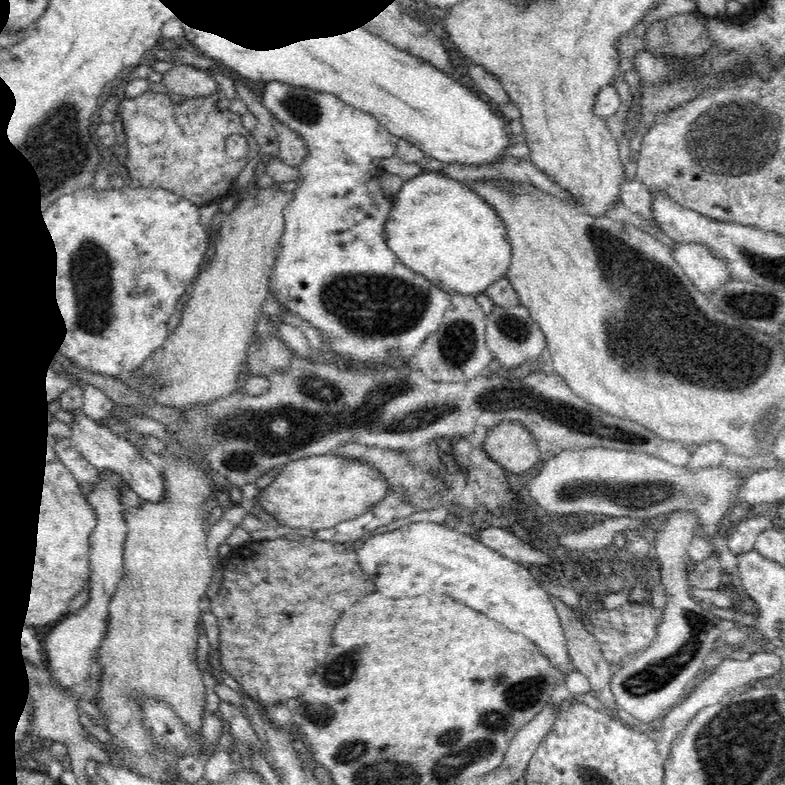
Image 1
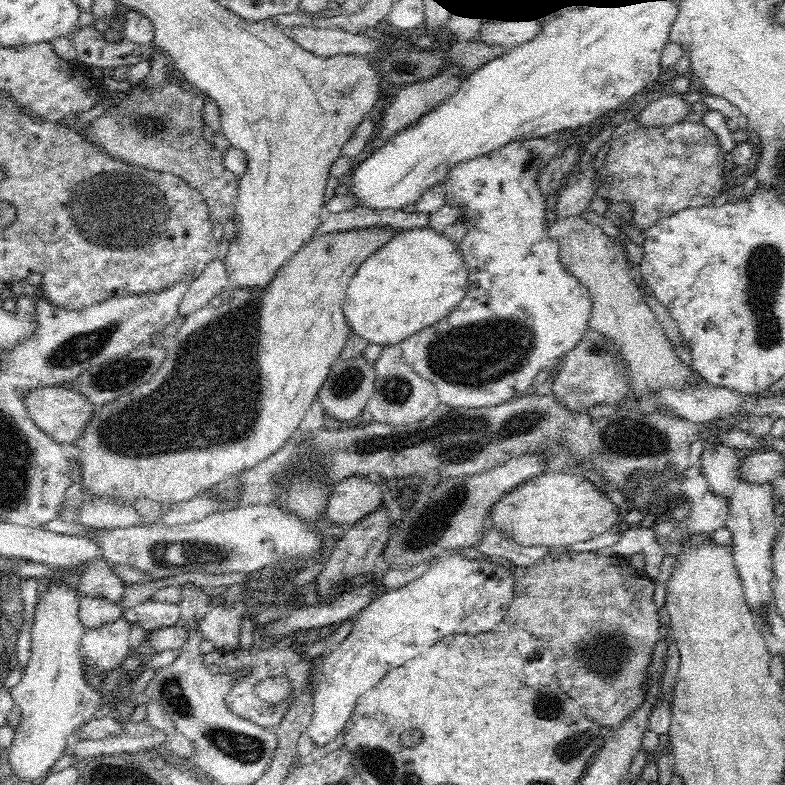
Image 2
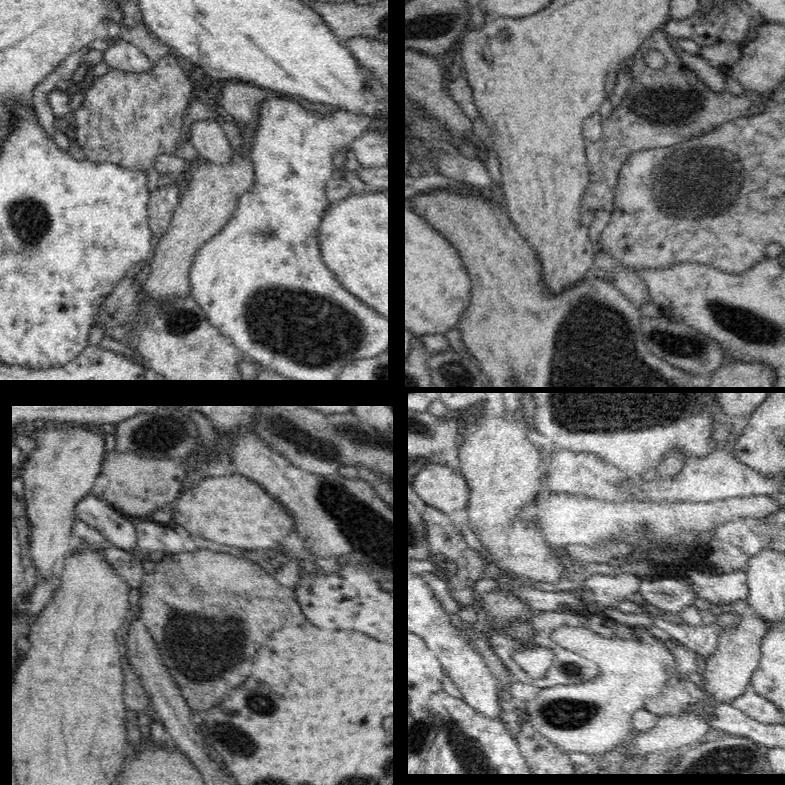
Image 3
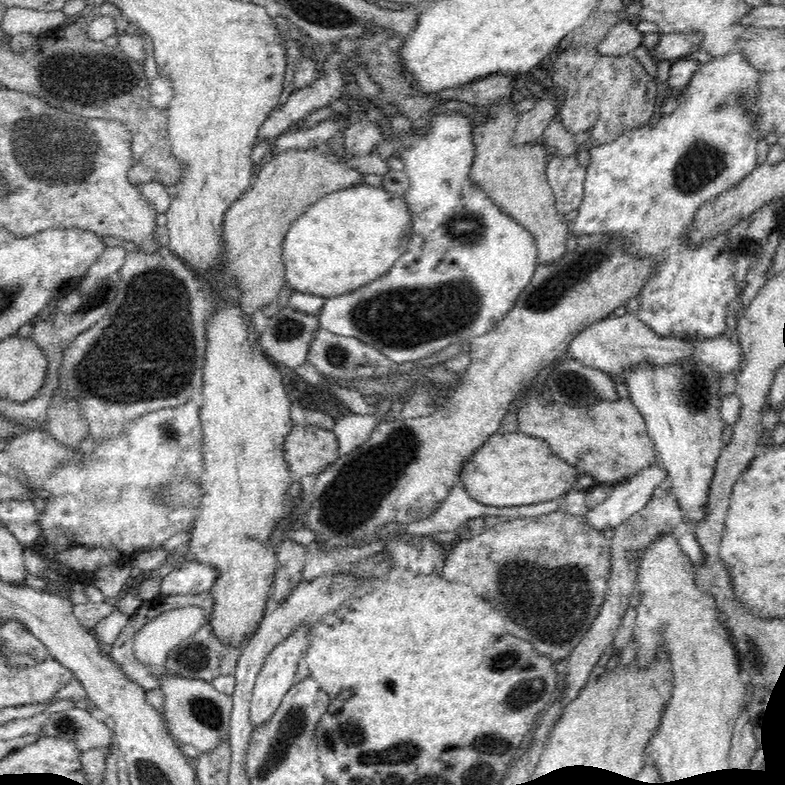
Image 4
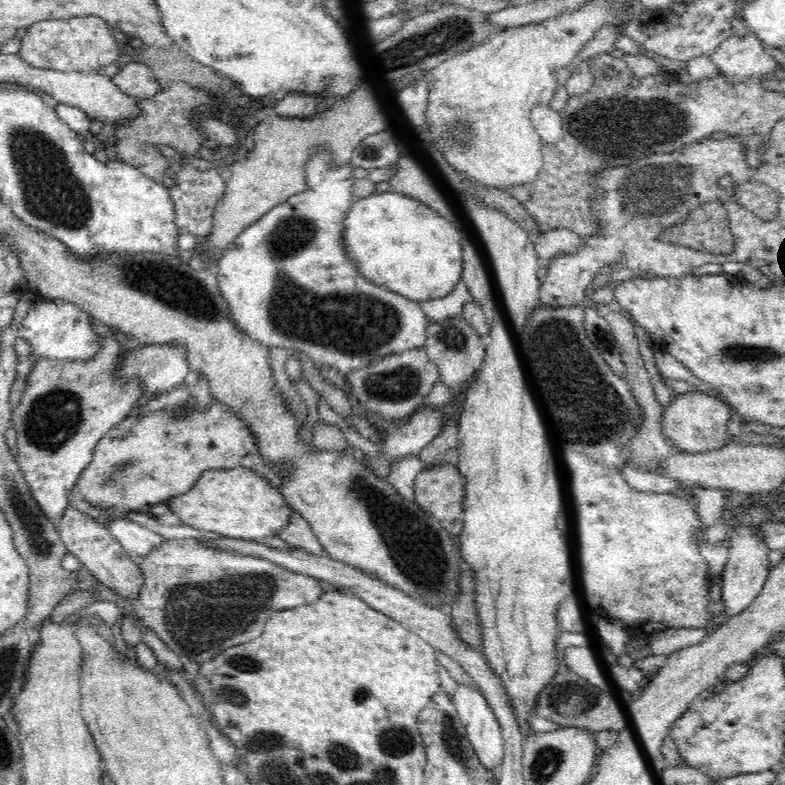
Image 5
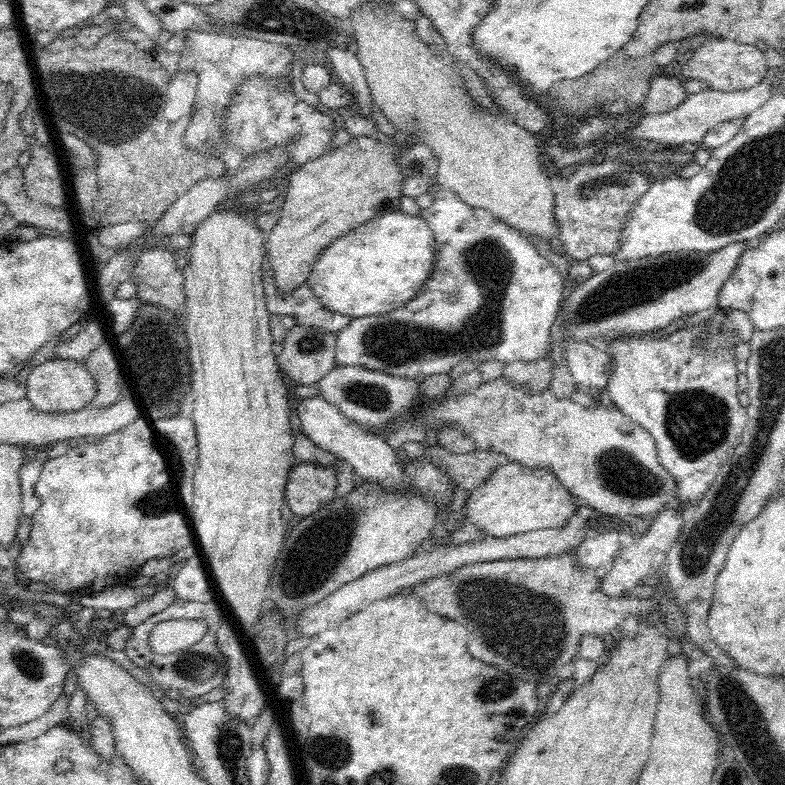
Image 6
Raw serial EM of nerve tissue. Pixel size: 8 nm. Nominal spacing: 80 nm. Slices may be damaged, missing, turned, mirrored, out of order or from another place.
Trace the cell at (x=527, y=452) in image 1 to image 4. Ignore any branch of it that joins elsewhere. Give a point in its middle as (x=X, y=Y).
(x=309, y=448)

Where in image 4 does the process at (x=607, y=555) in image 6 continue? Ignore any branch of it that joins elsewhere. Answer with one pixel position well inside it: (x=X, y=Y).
(x=624, y=499)

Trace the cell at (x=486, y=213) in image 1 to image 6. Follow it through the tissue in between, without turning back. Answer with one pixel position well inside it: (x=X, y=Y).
(x=380, y=265)

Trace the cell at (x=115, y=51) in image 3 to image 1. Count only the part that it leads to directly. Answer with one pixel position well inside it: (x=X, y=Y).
(x=191, y=83)

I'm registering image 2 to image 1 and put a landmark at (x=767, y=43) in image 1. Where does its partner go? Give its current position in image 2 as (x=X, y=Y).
(x=79, y=120)

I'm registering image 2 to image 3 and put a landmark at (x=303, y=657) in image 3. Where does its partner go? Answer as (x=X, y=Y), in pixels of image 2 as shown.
(x=509, y=659)

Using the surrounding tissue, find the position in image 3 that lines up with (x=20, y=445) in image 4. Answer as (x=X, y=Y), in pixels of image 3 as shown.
(x=725, y=460)

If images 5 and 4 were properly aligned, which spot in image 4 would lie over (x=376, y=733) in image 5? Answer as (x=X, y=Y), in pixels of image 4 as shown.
(x=375, y=724)

